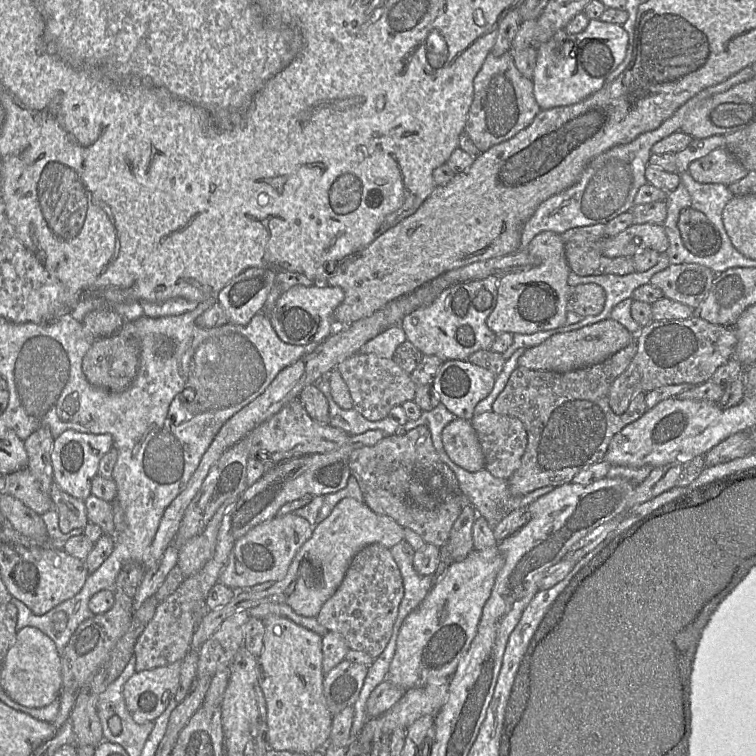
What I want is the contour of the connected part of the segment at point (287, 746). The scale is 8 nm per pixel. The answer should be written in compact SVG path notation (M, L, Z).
M269 615L263 624L264 645L257 664L267 709L269 749L302 754L323 750L329 741L333 716L323 689L323 637L281 616Z

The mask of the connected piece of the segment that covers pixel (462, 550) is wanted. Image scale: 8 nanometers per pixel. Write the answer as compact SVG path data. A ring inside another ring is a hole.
M469 503L463 505L448 541L452 561L461 561L474 550L472 528L478 515L472 505Z

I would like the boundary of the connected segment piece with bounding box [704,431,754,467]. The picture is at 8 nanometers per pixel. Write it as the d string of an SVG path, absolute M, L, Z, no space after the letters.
M750 431L735 433L714 446L704 455L705 467L729 462L754 450Z

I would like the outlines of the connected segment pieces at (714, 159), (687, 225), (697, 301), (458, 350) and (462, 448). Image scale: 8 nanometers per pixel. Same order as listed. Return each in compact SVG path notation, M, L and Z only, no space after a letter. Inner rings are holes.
M723 147L693 161L687 172L699 183L729 186L744 178L749 171Z
M692 207L681 211L678 229L684 246L695 255L713 255L720 248L720 235L716 226Z
M677 264L654 274L649 284L660 289L664 297L696 311L707 296L715 276L711 269L699 264Z
M490 275L480 280L456 283L444 289L431 304L414 310L402 319L399 325L404 330L407 340L423 355L437 356L443 362L468 360L469 356L476 351L490 350L496 334L488 328L486 320L496 306L498 279L498 276Z
M468 420L451 421L442 432L443 446L450 459L468 472L485 469L485 458L476 431Z

